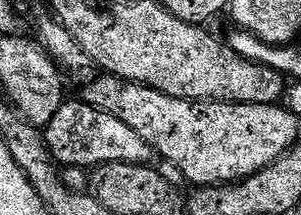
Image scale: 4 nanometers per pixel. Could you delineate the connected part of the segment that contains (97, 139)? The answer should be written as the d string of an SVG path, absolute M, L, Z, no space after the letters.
M78 98L63 101L42 133L50 156L61 167L80 166L90 170L112 162L147 163L151 159L149 156L152 156L152 149L124 122L112 117L106 111L96 110L91 104Z

